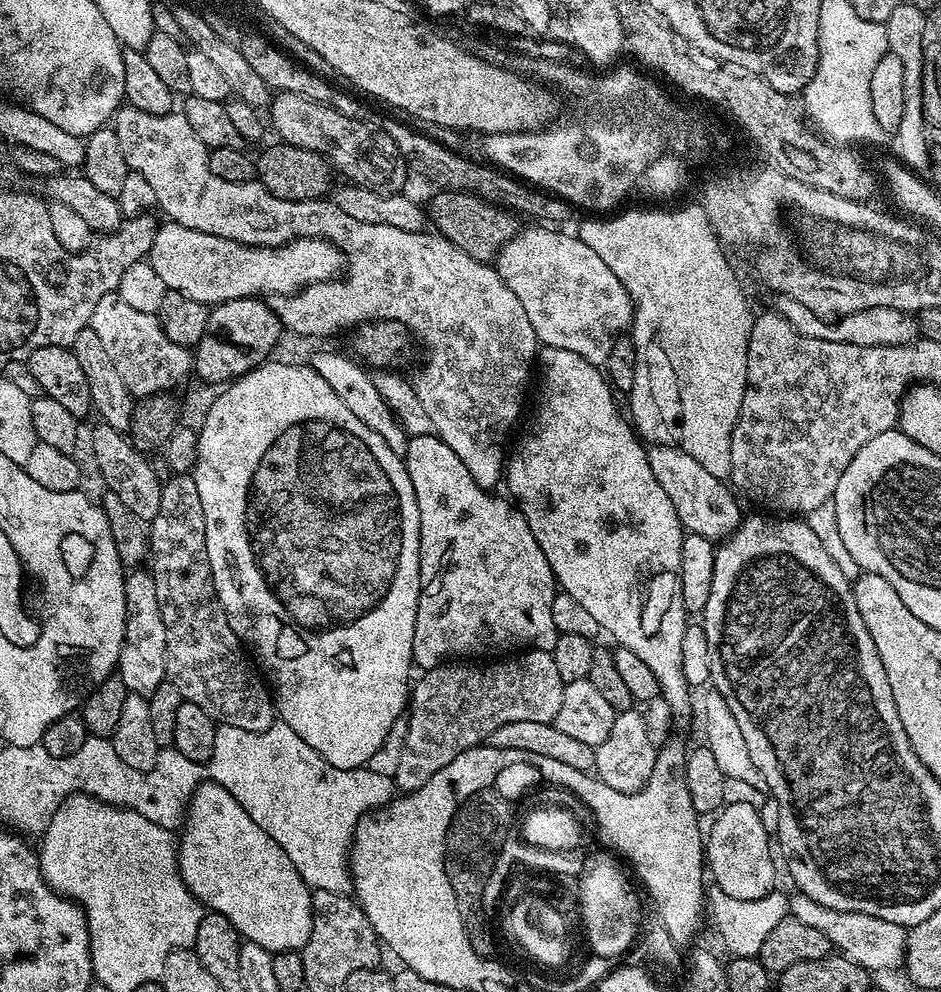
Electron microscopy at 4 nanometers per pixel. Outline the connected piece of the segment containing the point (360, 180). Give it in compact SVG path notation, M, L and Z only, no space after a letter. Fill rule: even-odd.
M277 92L270 100L270 128L277 132L279 139L290 146L298 146L302 150L314 150L322 154L337 173L344 175L345 181L362 186L366 190L374 190L383 196L394 196L401 191L404 184L406 165L400 156L400 148L387 131L376 132L371 123L363 124L354 118L345 118L330 106L322 106L322 102L310 102L310 98L302 98L302 94Z

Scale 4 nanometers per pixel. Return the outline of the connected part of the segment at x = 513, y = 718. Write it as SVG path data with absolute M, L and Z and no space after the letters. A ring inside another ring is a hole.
M524 650L511 658L500 658L497 664L484 664L488 662L445 662L438 668L429 668L423 673L420 681L413 683L410 688L410 699L406 705L408 729L406 742L402 750L402 759L398 761L398 770L394 783L400 787L401 793L413 792L438 770L448 768L450 762L458 754L466 750L483 745L498 726L506 726L510 722L546 722L553 723L562 706L564 683L558 678L558 666L554 666L551 652L538 652Z

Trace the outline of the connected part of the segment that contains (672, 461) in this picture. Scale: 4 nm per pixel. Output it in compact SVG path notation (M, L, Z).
M654 444L648 448L648 461L650 470L654 470L654 478L658 478L658 486L666 490L666 498L670 498L674 505L674 514L678 514L685 533L693 532L705 536L707 540L720 542L739 528L742 519L741 501L721 477L710 474L710 470L705 470L701 464L694 462L690 454L674 446Z

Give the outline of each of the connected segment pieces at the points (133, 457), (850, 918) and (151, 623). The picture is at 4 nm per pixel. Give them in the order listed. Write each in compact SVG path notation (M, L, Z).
M96 422L92 428L92 456L96 459L96 468L104 479L104 488L118 494L122 503L130 509L139 520L151 522L158 514L162 503L162 476L152 469L152 464L145 453L133 446L125 433L114 430L114 426Z
M799 894L789 899L788 910L798 922L806 922L806 926L814 926L814 930L822 930L822 934L830 938L833 949L839 955L853 960L859 968L868 969L869 973L884 972L887 968L899 969L904 963L906 928L903 924L886 922L870 914L830 910L830 906L822 906L814 902L814 898Z
M129 571L124 578L123 593L126 598L126 634L122 642L118 675L129 692L147 698L158 690L166 678L166 626L162 622L162 609L158 607L151 571Z

